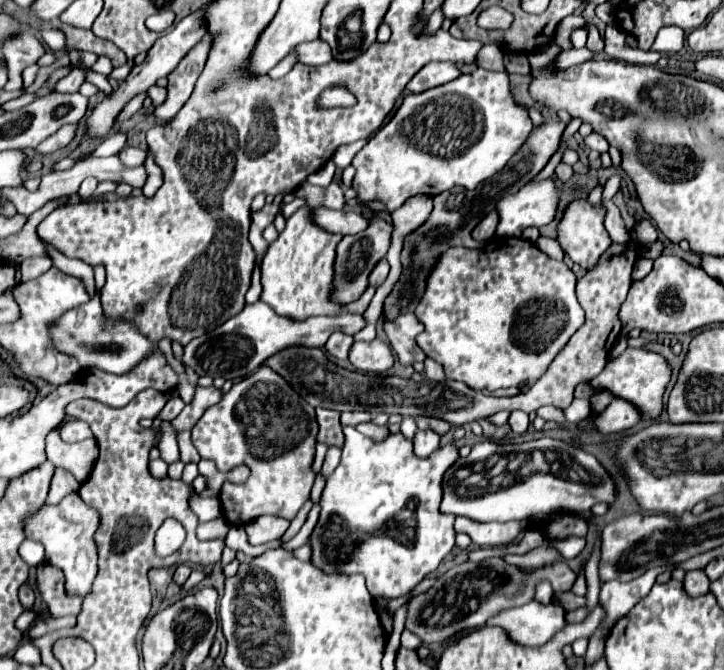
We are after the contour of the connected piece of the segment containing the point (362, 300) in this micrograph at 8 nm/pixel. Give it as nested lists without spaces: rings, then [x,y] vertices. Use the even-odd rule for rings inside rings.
[[[369,285],[358,300],[346,305],[347,311],[353,314],[361,314],[361,315],[364,314],[375,292],[376,292],[375,287]]]

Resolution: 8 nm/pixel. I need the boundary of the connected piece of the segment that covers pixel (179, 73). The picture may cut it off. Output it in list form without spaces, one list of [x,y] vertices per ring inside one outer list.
[[[205,35],[199,45],[195,45],[185,59],[179,63],[179,67],[167,77],[171,83],[167,85],[167,101],[159,107],[155,107],[155,117],[161,121],[169,121],[175,117],[175,113],[185,105],[185,101],[191,97],[195,81],[199,79],[199,73],[205,67],[207,61],[207,51],[209,51],[211,35]]]

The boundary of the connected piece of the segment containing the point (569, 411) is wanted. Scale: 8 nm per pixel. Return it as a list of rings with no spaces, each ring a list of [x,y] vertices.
[[[574,398],[571,405],[564,411],[566,420],[572,423],[580,422],[589,417],[591,406],[589,400]]]

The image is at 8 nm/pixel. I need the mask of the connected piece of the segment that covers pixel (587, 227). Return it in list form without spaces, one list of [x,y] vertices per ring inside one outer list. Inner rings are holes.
[[[619,175],[609,177],[609,181],[607,181],[607,185],[603,189],[603,201],[599,205],[591,205],[587,199],[575,197],[567,205],[567,209],[563,213],[563,219],[557,225],[557,241],[561,243],[563,251],[573,259],[573,263],[577,263],[585,271],[589,271],[593,265],[597,265],[597,261],[601,259],[601,253],[605,253],[609,249],[609,245],[611,245],[611,237],[609,237],[609,233],[607,233],[607,229],[603,225],[605,223],[605,213],[607,213],[605,199],[611,199],[619,191],[619,185],[621,185]]]

